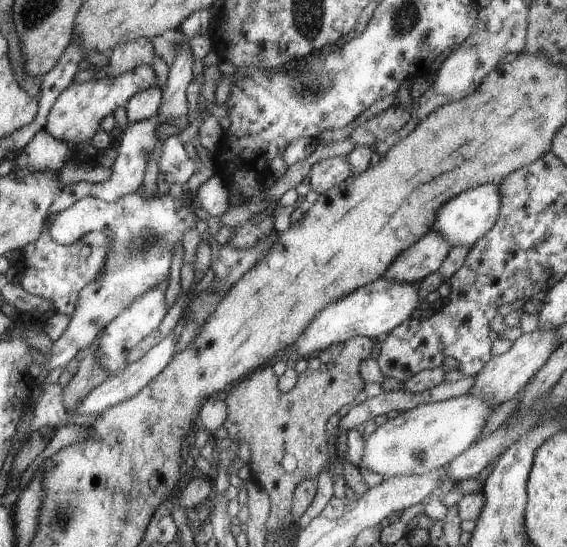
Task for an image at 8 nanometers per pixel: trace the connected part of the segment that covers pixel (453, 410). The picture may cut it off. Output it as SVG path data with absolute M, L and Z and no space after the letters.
M465 394L456 398L423 404L400 413L398 417L389 419L378 427L374 433L365 438L365 451L359 468L368 468L384 478L423 475L430 471L445 467L455 458L467 451L480 437L495 407L482 395Z

